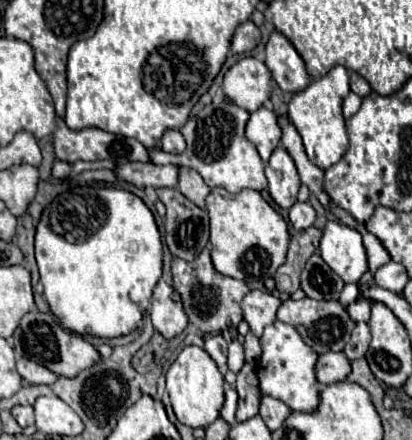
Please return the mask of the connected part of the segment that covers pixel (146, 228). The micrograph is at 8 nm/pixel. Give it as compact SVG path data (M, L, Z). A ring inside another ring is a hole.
M77 186L59 194L43 210L35 234L35 256L51 312L65 328L97 338L115 338L137 328L163 268L161 236L151 210L141 198L119 188Z

